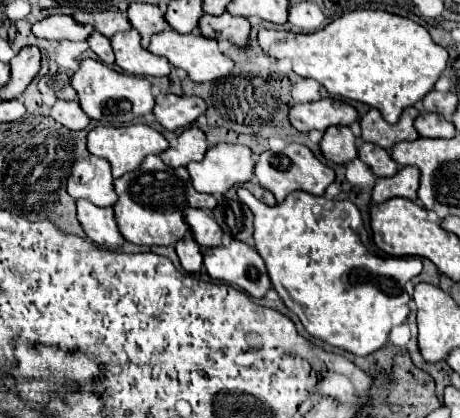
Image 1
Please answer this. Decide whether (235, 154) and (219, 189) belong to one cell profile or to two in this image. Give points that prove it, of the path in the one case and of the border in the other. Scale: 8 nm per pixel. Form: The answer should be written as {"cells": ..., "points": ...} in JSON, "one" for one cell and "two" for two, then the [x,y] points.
{"cells":"one","points":[[222,171]]}

